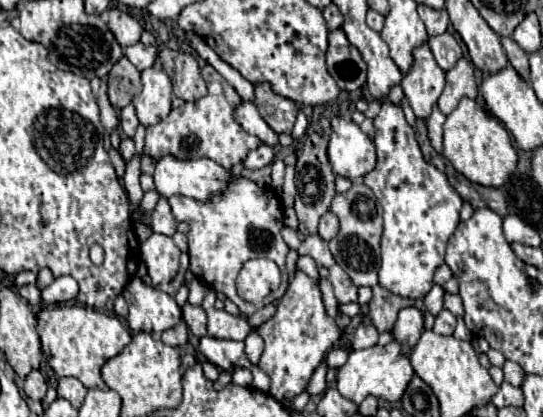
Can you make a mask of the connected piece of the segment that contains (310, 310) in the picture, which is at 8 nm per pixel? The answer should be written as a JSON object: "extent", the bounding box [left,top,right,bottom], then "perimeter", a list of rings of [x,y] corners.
{"extent":[256,269,340,401],"perimeter":[[[296,269],[294,281],[280,299],[276,315],[256,327],[256,331],[264,339],[264,353],[258,367],[270,377],[270,395],[278,401],[290,401],[302,393],[316,367],[324,361],[326,351],[340,339],[340,329],[336,329],[332,317],[326,315],[318,285],[300,269]]]}

